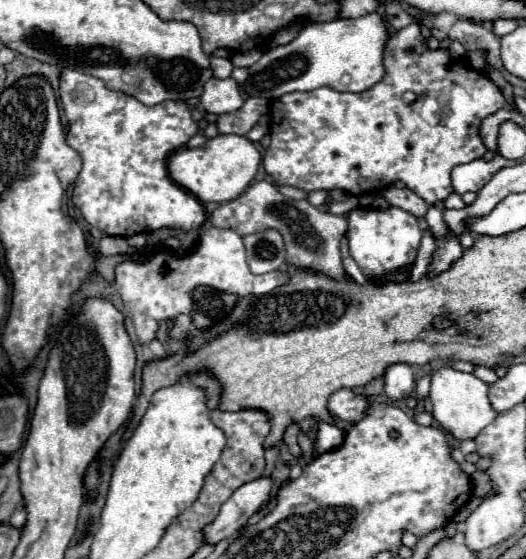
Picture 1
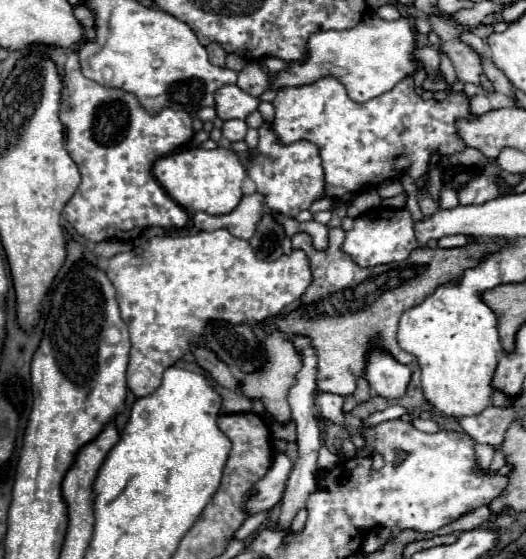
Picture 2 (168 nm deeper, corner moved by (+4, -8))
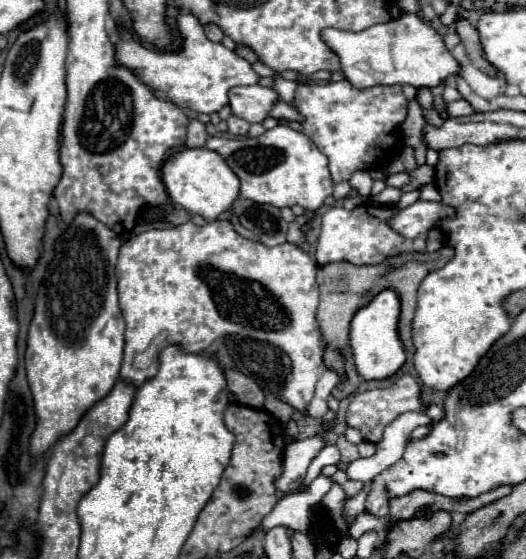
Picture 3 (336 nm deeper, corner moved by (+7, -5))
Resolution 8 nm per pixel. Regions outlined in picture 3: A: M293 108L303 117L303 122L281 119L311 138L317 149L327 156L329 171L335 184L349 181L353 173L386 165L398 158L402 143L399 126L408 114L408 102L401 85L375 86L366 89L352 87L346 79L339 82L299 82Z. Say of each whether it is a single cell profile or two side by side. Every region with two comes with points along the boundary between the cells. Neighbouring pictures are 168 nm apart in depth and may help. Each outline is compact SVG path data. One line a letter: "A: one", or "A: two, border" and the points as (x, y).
A: one

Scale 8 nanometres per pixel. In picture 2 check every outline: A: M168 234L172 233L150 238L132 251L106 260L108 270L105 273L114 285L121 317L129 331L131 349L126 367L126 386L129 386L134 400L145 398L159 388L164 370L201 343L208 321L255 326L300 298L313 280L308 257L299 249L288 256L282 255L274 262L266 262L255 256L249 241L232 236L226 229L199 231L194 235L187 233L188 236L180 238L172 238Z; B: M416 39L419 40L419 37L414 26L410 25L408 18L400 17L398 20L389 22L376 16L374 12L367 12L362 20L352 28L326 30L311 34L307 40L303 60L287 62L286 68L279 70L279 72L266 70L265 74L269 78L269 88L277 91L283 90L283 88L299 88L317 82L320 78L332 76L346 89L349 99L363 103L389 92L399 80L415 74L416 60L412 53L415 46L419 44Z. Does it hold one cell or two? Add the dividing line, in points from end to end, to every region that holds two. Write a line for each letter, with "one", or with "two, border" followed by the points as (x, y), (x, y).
A: one
B: one

